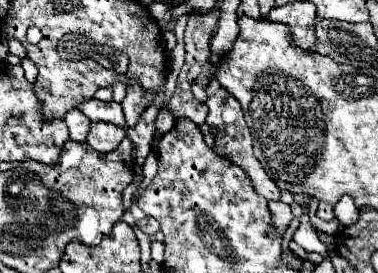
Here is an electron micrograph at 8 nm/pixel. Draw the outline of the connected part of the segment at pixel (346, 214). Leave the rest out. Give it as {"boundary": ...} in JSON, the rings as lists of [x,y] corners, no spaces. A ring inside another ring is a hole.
{"boundary":[[[344,195],[344,197],[334,205],[334,215],[336,215],[336,219],[338,219],[344,227],[354,225],[354,223],[360,219],[360,213],[358,213],[354,201],[350,199],[350,195]]]}

